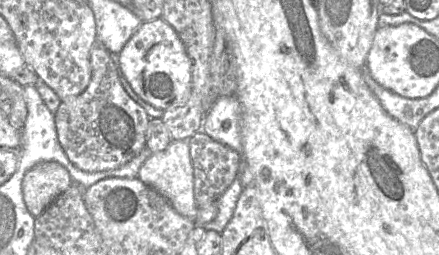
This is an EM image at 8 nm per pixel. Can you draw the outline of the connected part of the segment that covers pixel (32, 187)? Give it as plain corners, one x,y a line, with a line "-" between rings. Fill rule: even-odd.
42,162
30,169
22,181
28,211
36,219
72,185
68,170
57,162

